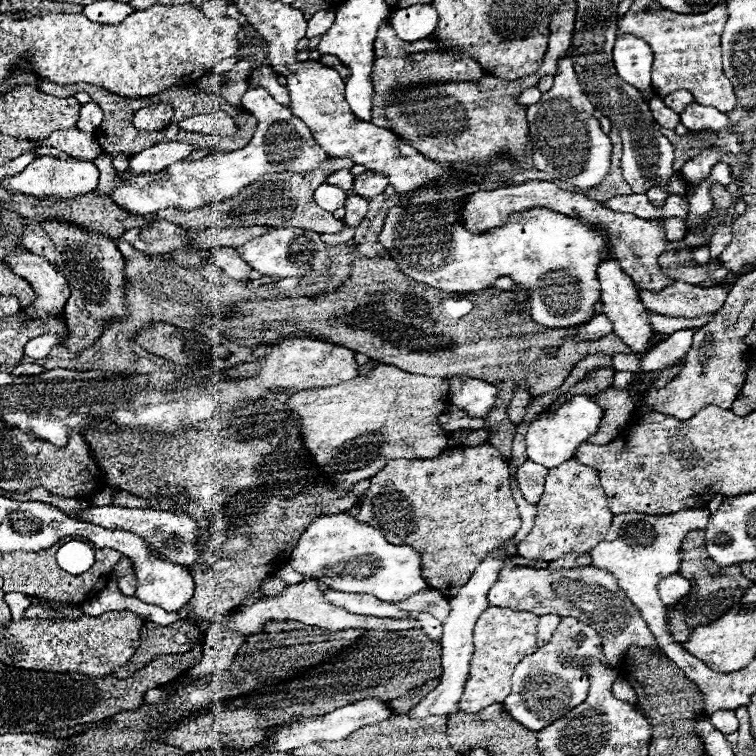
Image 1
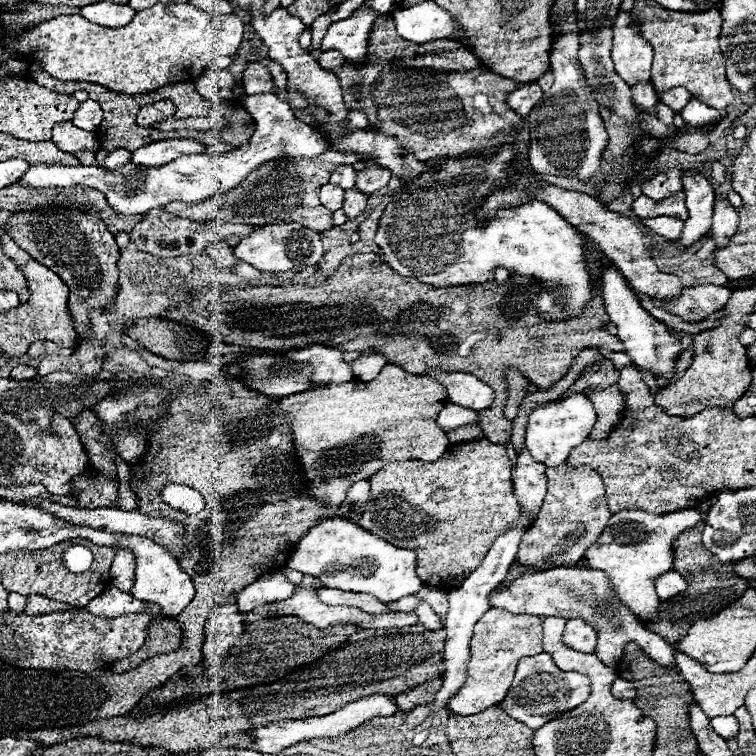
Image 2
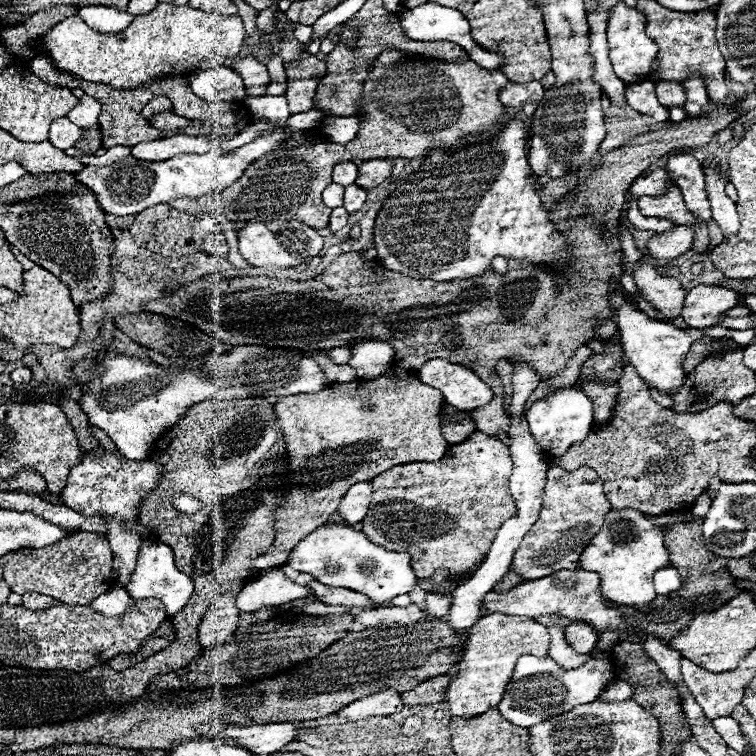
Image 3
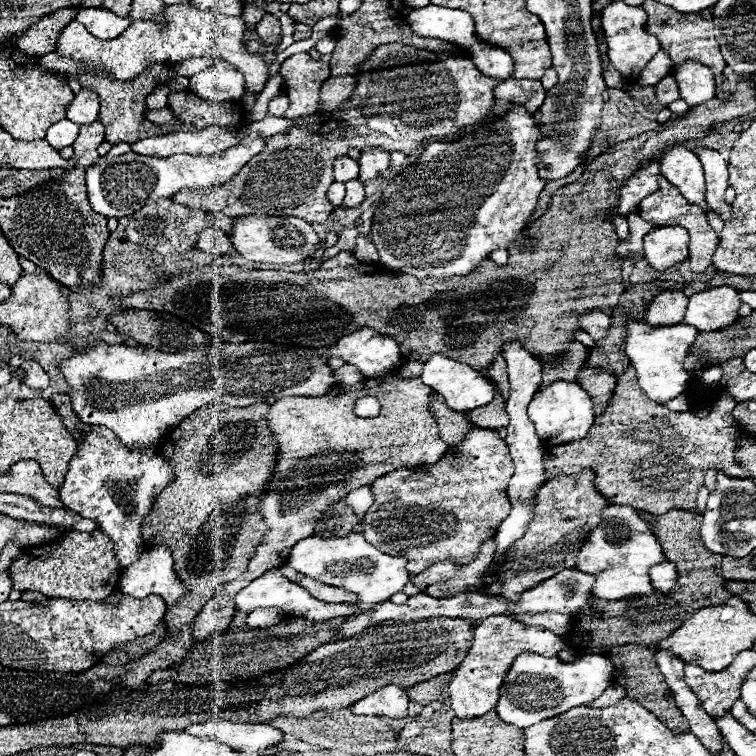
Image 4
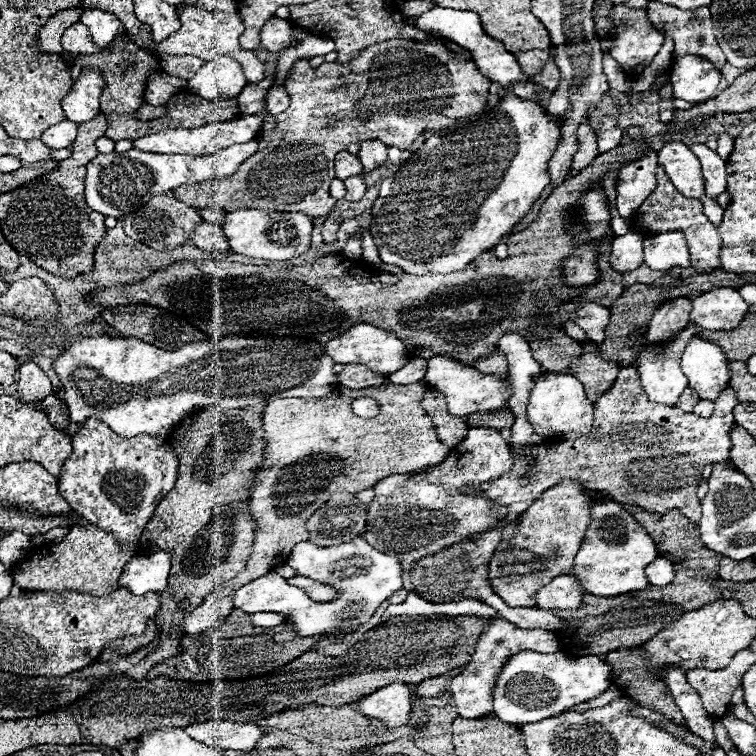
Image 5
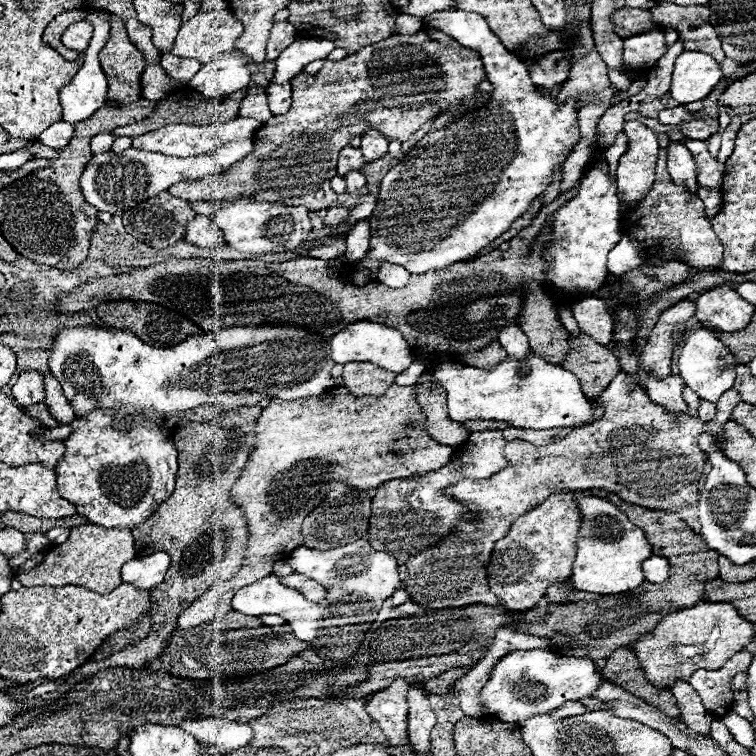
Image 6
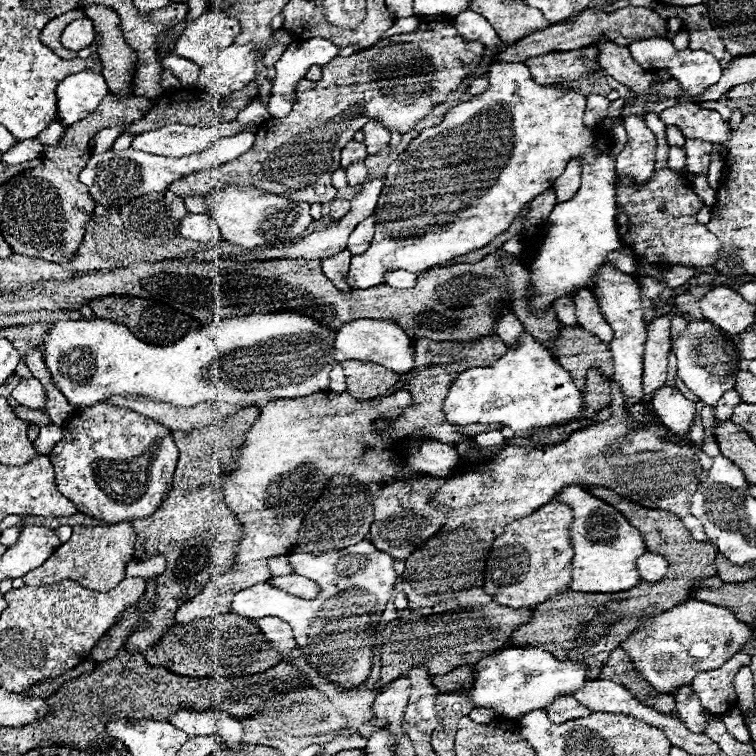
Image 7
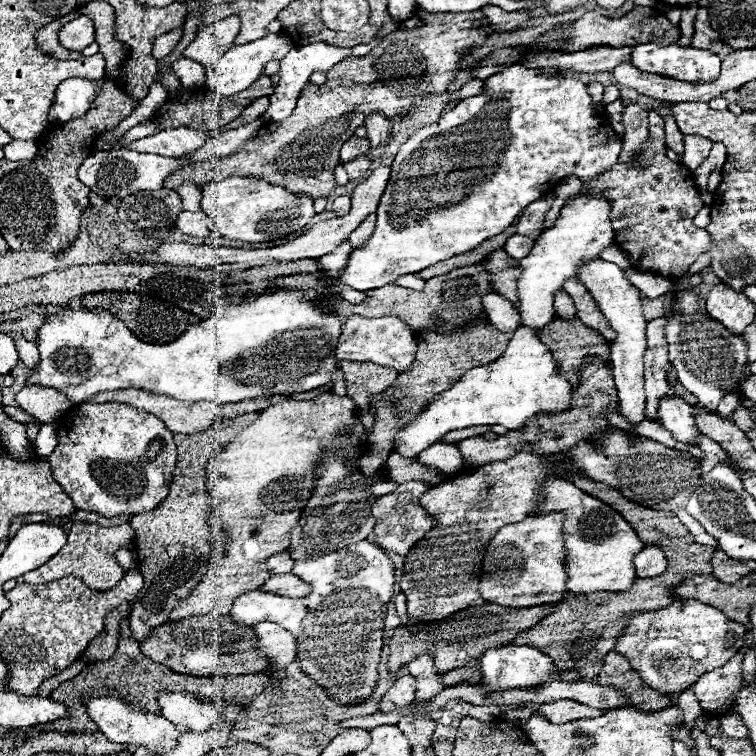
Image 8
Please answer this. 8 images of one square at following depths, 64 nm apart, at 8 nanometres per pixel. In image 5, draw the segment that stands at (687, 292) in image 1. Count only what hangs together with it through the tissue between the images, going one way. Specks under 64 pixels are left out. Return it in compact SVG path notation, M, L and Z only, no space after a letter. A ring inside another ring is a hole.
M714 288L692 300L690 322L704 330L734 330L748 314L750 304L734 288Z

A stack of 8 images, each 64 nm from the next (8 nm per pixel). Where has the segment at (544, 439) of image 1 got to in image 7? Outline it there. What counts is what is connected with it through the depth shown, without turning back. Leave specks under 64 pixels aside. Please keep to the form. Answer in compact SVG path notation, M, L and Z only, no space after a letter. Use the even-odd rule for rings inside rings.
M526 330L516 346L492 366L470 368L456 376L444 400L444 416L452 426L468 424L504 424L512 430L532 430L560 424L582 412L580 390L554 356L540 346Z

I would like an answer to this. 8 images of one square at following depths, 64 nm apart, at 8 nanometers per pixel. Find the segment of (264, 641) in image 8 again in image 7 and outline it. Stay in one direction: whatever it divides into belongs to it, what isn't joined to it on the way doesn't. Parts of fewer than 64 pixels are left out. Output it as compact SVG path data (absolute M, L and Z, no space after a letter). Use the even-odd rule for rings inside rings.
M270 616L268 618L260 618L254 624L266 636L266 642L270 642L270 646L280 652L282 662L290 662L294 658L292 652L296 650L296 640L294 640L292 628L288 624L280 622L278 618L270 618Z

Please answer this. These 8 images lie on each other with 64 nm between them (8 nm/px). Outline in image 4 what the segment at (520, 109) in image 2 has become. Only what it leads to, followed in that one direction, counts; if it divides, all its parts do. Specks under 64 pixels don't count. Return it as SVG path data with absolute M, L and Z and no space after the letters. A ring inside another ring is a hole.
M510 78L510 80L500 82L496 86L494 96L500 100L508 100L508 102L520 102L530 112L536 112L546 98L546 90L542 88L540 80L514 80L514 78Z

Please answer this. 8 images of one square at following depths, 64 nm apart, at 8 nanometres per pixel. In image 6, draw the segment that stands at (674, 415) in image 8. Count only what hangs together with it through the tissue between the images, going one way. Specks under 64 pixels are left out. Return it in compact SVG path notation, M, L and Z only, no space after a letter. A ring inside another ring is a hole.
M670 374L664 380L656 380L656 378L644 378L644 390L648 392L650 400L664 406L664 410L672 412L672 414L688 414L688 406L682 398L682 388L684 388L684 380L678 374Z

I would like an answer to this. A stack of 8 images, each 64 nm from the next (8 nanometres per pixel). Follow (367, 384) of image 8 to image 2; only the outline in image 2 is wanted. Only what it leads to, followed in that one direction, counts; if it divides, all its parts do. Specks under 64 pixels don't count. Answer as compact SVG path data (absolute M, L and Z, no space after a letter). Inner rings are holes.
M308 346L308 348L300 348L294 352L286 354L288 358L292 358L294 362L306 362L312 366L314 376L312 380L316 384L340 384L340 382L350 382L354 380L352 368L348 362L342 362L342 352L336 348L328 348L328 346Z

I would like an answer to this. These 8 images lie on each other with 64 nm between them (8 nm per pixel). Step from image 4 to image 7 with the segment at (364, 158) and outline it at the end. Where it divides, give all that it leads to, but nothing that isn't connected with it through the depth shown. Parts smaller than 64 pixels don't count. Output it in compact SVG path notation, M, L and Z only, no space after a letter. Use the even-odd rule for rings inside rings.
M376 120L366 122L362 130L364 130L364 144L366 144L368 154L376 154L378 150L388 146L390 132L384 128L382 122L376 122Z

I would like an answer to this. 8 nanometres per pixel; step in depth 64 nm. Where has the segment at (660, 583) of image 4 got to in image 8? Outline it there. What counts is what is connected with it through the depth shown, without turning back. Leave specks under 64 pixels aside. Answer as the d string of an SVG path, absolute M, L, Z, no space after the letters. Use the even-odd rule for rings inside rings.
M646 546L640 554L634 556L634 566L638 578L654 578L666 570L668 562L658 546Z

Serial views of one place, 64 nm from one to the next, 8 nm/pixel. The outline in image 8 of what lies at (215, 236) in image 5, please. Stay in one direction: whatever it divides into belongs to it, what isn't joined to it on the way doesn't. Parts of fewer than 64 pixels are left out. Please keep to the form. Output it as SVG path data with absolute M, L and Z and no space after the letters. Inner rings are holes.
M182 210L176 218L176 228L184 234L190 234L190 236L200 236L200 238L206 238L214 232L214 224L208 216L204 216L202 212L188 212L188 210Z

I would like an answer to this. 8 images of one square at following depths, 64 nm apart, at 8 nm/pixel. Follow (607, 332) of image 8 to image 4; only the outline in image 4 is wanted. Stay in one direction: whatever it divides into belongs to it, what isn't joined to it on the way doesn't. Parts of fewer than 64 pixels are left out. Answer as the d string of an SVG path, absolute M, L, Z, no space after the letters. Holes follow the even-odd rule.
M590 310L580 318L580 328L592 336L592 340L602 340L610 326L610 316L600 310Z

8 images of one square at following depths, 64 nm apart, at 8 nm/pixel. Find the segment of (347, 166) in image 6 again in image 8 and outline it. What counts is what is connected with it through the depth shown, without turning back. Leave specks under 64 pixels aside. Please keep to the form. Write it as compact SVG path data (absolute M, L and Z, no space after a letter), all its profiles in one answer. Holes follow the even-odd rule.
M352 136L348 138L348 142L344 142L342 150L340 150L340 158L346 162L346 160L352 160L354 156L360 156L364 152L368 152L370 146L368 146L368 138L358 138L358 136Z

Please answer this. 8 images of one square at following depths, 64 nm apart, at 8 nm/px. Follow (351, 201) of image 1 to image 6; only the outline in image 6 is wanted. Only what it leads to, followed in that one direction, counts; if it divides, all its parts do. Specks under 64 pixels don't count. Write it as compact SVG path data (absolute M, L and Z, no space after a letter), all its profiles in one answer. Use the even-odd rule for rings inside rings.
M352 170L346 176L346 184L348 184L348 192L350 194L362 194L364 186L366 186L366 176L362 170Z

